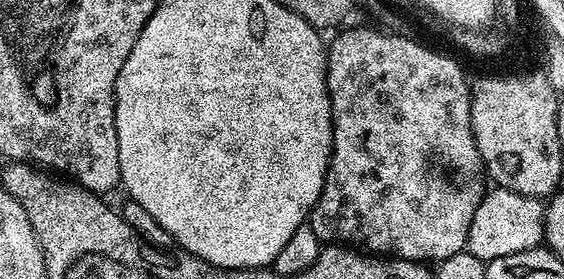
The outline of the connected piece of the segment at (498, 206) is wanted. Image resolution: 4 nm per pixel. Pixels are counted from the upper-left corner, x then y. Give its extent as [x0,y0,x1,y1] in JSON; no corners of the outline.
[467,187,546,263]

